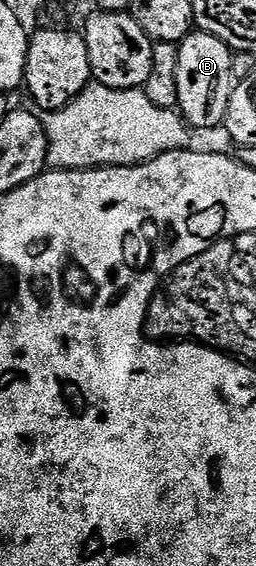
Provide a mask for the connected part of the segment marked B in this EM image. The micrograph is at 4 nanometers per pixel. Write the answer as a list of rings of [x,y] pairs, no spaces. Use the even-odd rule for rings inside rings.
[[[193,30],[192,34],[179,43],[176,58],[178,111],[193,128],[194,126],[219,128],[223,124],[234,86],[232,58],[234,58],[232,48],[209,31]]]

